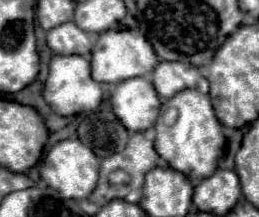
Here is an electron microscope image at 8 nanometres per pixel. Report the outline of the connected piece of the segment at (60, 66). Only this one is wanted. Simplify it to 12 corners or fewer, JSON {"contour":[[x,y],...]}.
{"contour":[[53,56],[43,98],[61,116],[95,110],[101,84],[83,56]]}

